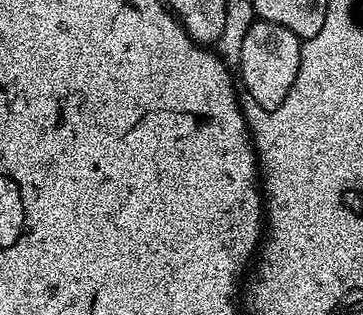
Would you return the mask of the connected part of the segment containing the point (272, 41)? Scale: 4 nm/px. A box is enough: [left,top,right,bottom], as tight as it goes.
[238,20,301,110]

